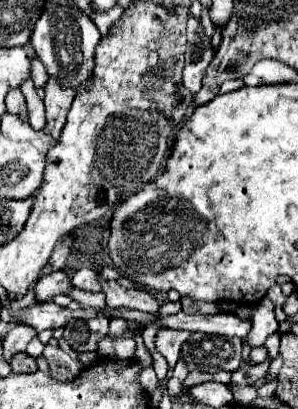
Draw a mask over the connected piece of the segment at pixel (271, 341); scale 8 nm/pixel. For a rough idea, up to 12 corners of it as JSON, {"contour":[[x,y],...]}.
{"contour":[[275,332],[264,344],[268,351],[268,361],[278,356],[280,333]]}

